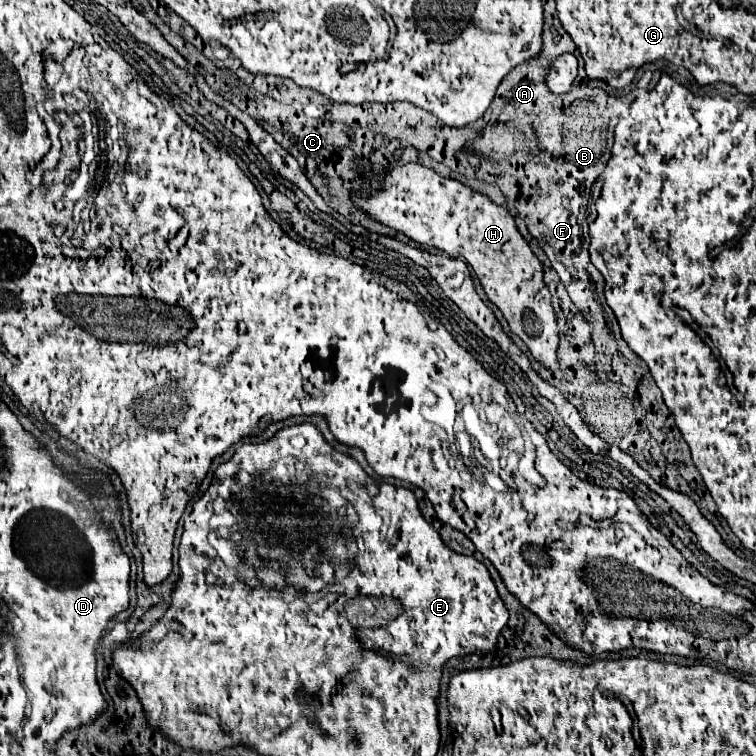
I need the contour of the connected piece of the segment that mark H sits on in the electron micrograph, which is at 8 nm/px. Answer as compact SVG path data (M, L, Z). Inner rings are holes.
M417 163L385 169L381 187L371 187L371 197L359 197L355 201L371 217L413 241L437 247L449 257L463 257L481 281L489 301L499 307L511 331L527 343L533 357L547 367L557 361L557 321L551 295L545 287L543 267L517 231L507 209L491 203L489 197L461 181L441 177Z

